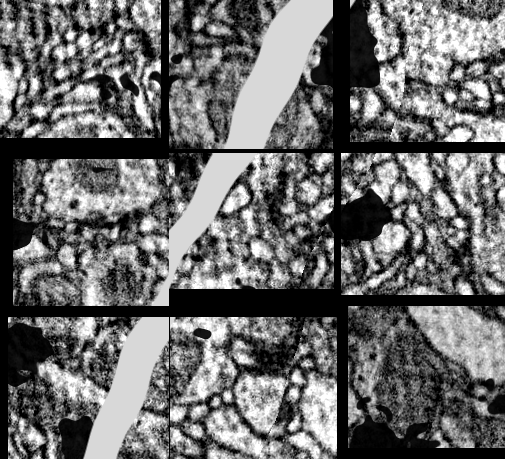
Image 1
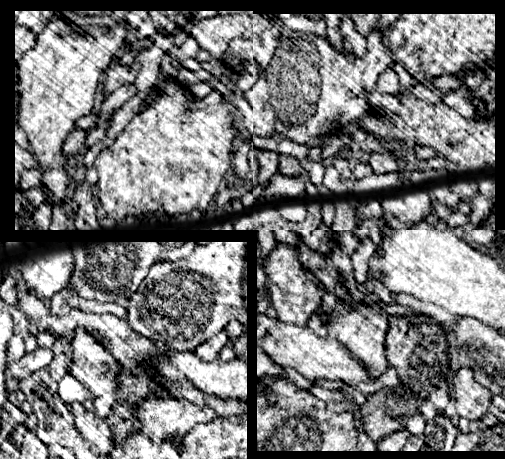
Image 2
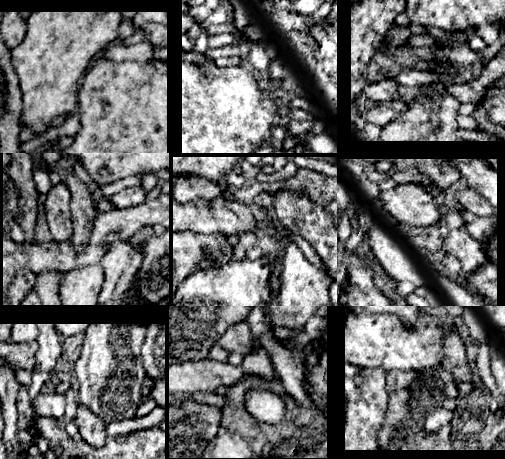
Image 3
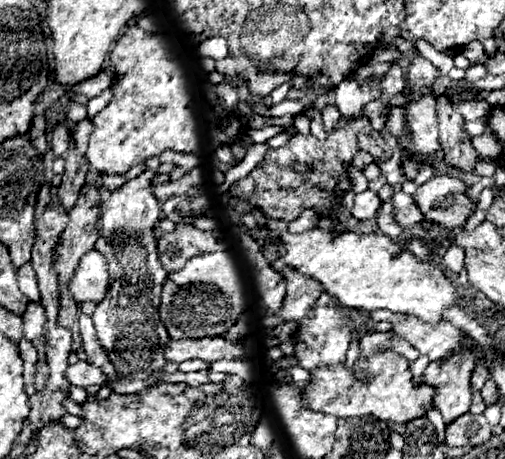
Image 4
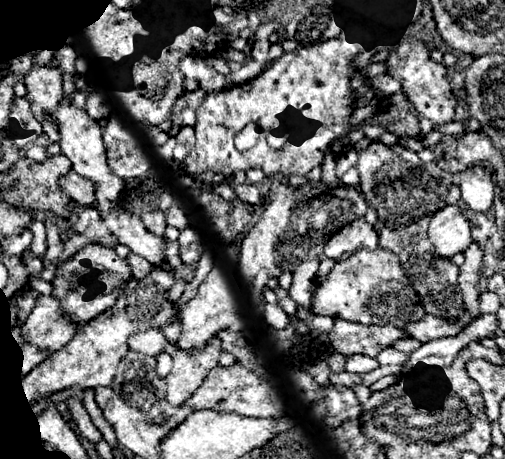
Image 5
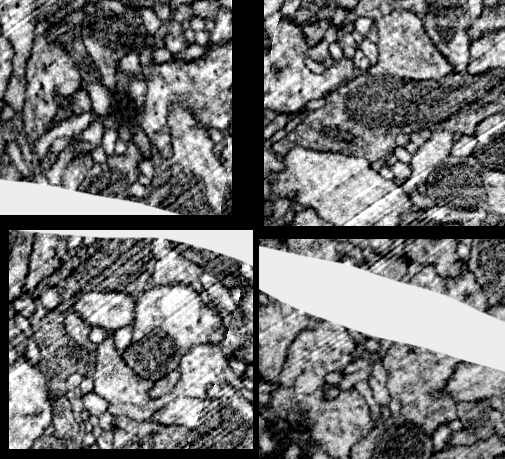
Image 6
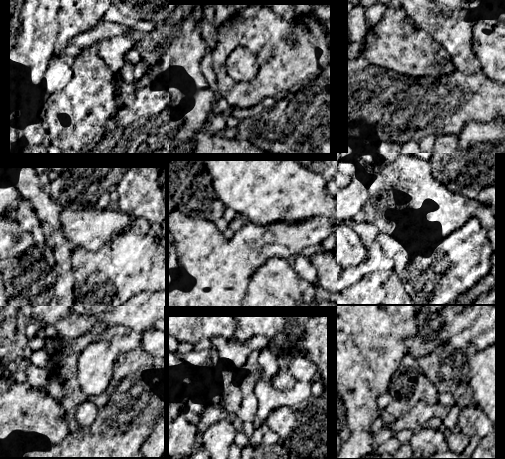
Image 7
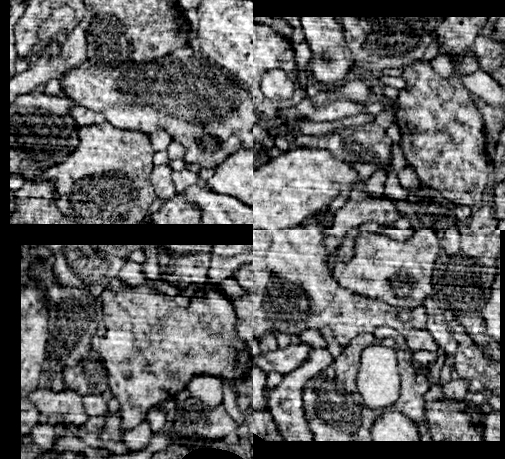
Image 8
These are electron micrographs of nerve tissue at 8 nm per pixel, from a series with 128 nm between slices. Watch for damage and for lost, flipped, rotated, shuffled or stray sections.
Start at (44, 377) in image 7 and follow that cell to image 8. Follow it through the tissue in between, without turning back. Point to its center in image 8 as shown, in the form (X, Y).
(455, 390)

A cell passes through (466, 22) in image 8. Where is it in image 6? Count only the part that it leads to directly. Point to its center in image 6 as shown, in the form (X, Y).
(50, 70)

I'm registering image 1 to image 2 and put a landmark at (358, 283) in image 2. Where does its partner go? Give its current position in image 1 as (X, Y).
(329, 337)

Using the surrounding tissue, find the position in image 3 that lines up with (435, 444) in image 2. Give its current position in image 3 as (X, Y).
(463, 428)

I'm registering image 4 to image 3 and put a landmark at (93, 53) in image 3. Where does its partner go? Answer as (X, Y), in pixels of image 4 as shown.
(127, 19)

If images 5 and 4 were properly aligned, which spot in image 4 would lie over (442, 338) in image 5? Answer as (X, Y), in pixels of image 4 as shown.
(158, 363)

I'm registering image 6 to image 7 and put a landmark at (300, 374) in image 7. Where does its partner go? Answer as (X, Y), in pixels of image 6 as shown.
(369, 405)

